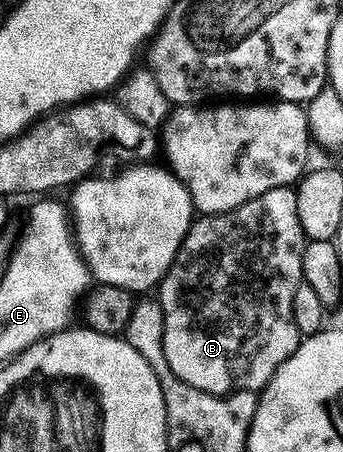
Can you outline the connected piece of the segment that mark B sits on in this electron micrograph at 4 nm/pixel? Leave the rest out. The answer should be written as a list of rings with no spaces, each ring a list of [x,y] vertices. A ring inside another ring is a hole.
[[[291,186],[274,188],[257,198],[246,200],[232,212],[213,212],[192,219],[191,229],[185,234],[169,270],[157,285],[157,299],[165,318],[165,334],[163,335],[165,362],[169,362],[169,370],[173,370],[173,374],[177,374],[181,382],[213,396],[230,396],[232,392],[258,393],[270,382],[277,366],[281,366],[281,362],[285,362],[285,358],[289,358],[297,350],[301,339],[297,326],[293,322],[293,294],[297,291],[297,286],[303,283],[304,243],[301,218],[297,218],[295,188]]]

